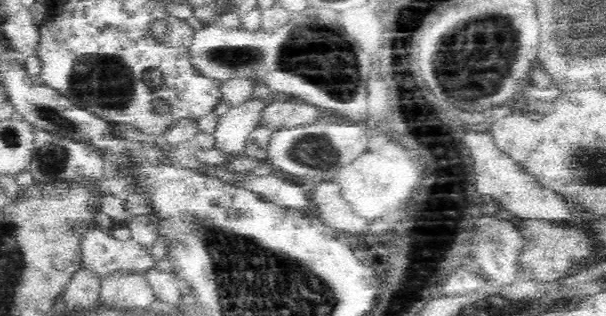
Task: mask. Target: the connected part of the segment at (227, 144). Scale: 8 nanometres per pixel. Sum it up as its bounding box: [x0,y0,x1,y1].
[214,95,267,159]

